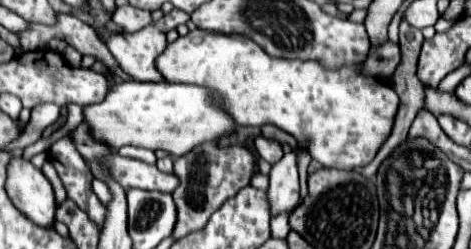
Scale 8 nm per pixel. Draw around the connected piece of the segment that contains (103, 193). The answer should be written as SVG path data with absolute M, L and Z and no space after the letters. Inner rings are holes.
M95 179L95 181L93 181L93 191L95 191L95 195L101 199L101 203L103 203L103 205L109 205L109 199L113 199L113 195L111 195L109 187L107 187L103 181L99 181L99 179Z

